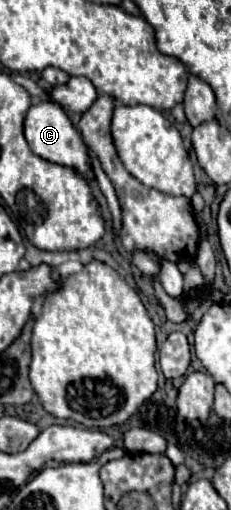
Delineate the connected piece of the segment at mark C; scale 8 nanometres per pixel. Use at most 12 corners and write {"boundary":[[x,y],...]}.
{"boundary":[[59,103],[25,115],[25,139],[47,161],[93,169],[87,147]]}

